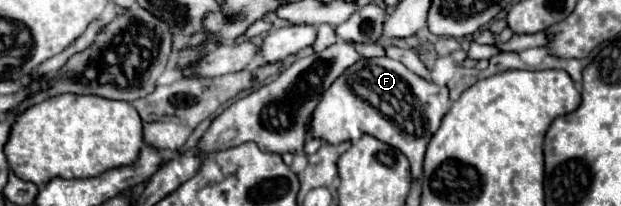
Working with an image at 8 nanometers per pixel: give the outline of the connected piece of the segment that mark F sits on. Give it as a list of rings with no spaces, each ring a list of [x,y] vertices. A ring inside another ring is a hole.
[[[390,57],[360,59],[346,69],[324,93],[312,125],[308,125],[310,137],[320,137],[328,143],[358,141],[362,133],[368,133],[396,149],[400,149],[412,167],[414,179],[422,175],[422,161],[432,139],[432,133],[440,127],[440,119],[450,109],[448,89],[416,77],[408,67]]]

